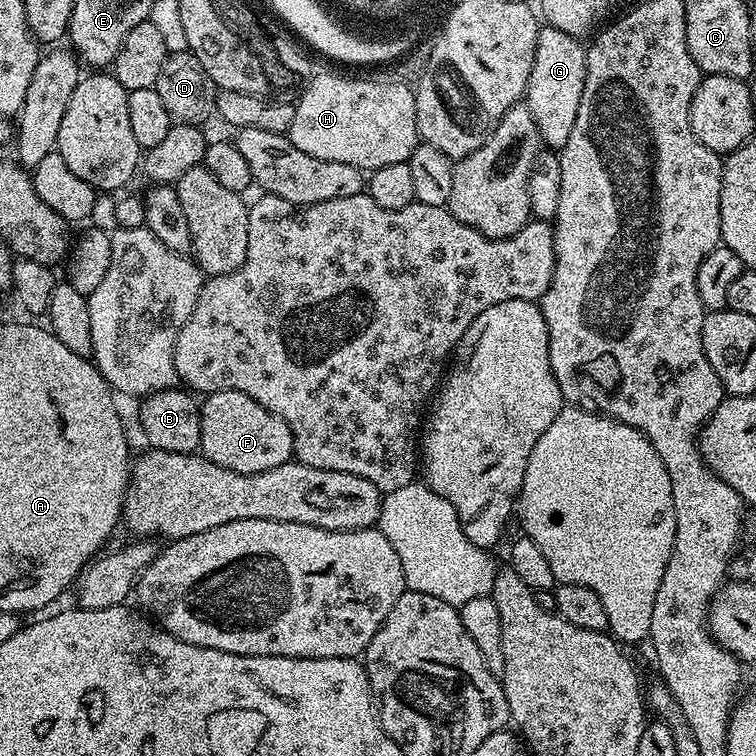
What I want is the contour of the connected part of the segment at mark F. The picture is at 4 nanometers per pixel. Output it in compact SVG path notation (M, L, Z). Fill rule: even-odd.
M238 390L209 392L200 404L199 455L238 474L274 470L293 459L290 426L278 414L266 410L250 394Z

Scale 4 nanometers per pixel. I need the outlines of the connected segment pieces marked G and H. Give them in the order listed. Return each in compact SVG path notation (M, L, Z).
M541 27L534 50L534 66L528 79L526 103L545 149L559 150L566 146L566 138L570 138L570 130L574 130L574 118L578 118L578 102L582 102L585 82L585 45L562 30Z
M313 75L308 87L295 101L294 122L290 122L286 133L298 150L314 158L330 162L346 162L361 170L375 170L382 166L394 166L394 162L407 164L418 143L416 131L416 94L411 87L396 80L355 80L352 76Z

